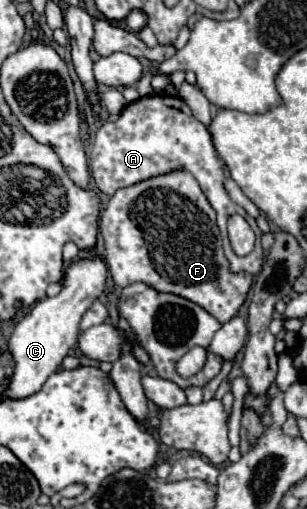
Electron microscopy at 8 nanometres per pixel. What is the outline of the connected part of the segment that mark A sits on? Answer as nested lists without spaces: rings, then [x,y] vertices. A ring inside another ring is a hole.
[[[153,94],[153,96],[145,96],[137,102],[131,102],[119,114],[119,118],[115,122],[105,122],[99,128],[95,142],[89,150],[91,176],[97,184],[97,188],[109,196],[113,192],[117,192],[119,188],[137,184],[137,182],[147,180],[147,178],[157,176],[157,174],[171,172],[173,168],[189,168],[189,172],[193,172],[193,176],[197,178],[203,194],[211,202],[211,208],[217,214],[217,226],[219,226],[221,236],[223,236],[225,256],[231,262],[231,272],[257,274],[261,270],[261,264],[263,264],[261,230],[259,230],[255,218],[251,218],[239,204],[235,204],[227,196],[227,192],[223,188],[223,162],[217,156],[211,134],[199,120],[193,118],[191,110],[187,108],[187,104],[183,100],[179,100],[175,96]],[[233,214],[243,216],[249,222],[249,226],[253,228],[253,232],[257,234],[257,242],[255,242],[253,252],[243,256],[243,258],[231,250],[231,244],[227,240],[227,220]]]

